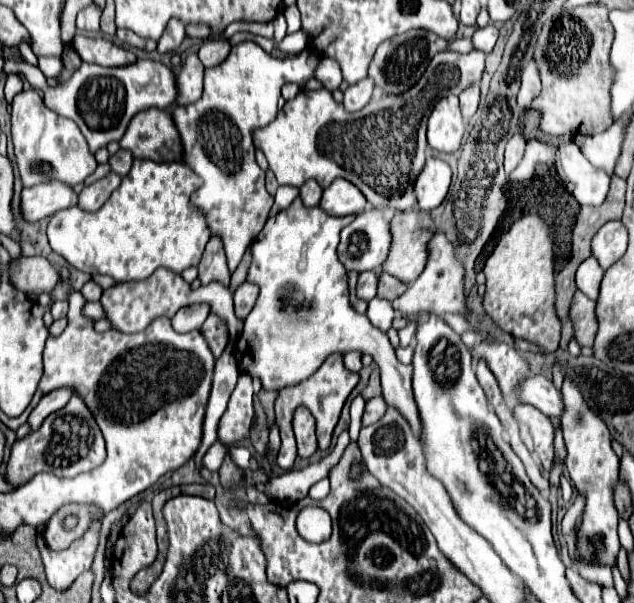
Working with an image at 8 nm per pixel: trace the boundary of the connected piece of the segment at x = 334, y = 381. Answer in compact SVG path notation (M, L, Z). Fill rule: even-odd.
M332 353L328 357L328 361L324 361L316 373L312 373L312 377L308 377L306 381L300 381L298 385L288 385L284 389L278 391L278 397L274 403L276 409L276 423L280 427L281 445L278 453L278 466L284 471L292 469L294 459L296 459L296 441L294 441L294 433L290 427L290 419L292 419L292 411L296 409L296 403L302 403L310 409L310 413L316 417L316 435L318 435L318 449L328 449L330 447L330 439L332 439L332 431L340 419L340 411L348 399L348 395L352 393L352 389L360 383L360 375L352 373L344 367L344 355L342 353Z

